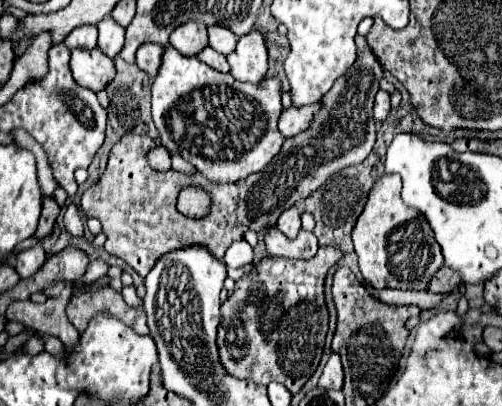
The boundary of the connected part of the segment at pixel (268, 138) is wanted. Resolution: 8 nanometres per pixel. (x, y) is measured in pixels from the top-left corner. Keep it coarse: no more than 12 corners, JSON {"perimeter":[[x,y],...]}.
{"perimeter":[[170,44],[160,144],[208,180],[280,152],[280,80],[244,84]]}

